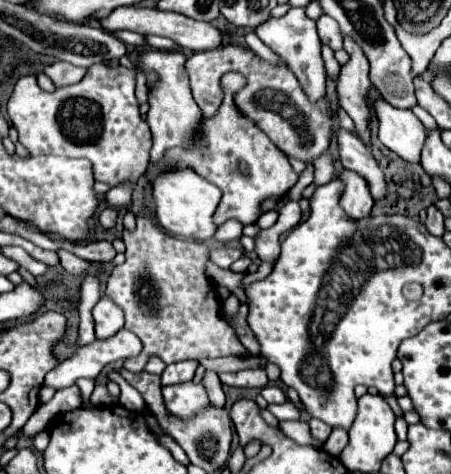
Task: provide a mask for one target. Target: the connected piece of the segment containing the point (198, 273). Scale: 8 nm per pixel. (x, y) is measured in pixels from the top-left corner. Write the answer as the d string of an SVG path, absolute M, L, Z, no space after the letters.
M142 208L136 214L136 228L122 232L122 240L126 244L126 262L114 266L106 294L122 306L126 324L124 328L134 332L142 340L142 352L124 360L124 368L130 372L142 372L148 358L158 356L166 364L174 364L180 360L202 360L202 358L220 358L220 356L242 356L246 358L248 352L240 344L234 328L222 318L222 302L216 292L216 286L206 276L206 260L208 260L208 246L202 242L186 242L182 238L170 236L162 230L150 208Z

